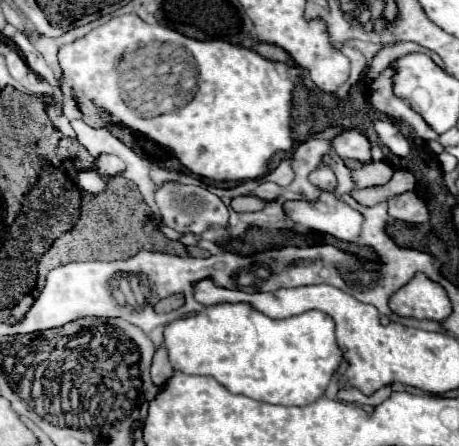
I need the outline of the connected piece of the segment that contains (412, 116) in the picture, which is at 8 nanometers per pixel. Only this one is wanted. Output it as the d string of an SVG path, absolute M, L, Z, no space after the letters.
M388 66L384 68L378 78L372 82L372 90L370 90L370 100L372 100L372 106L386 114L386 116L392 116L392 120L402 120L406 122L408 126L412 126L420 138L424 140L436 140L438 134L426 124L426 120L402 98L398 98L394 94L394 74L396 74L396 68L394 66Z

